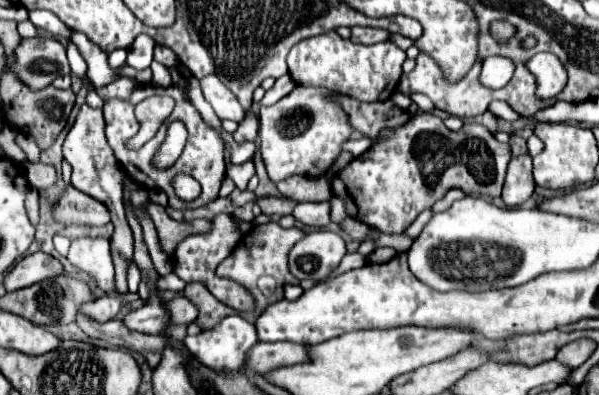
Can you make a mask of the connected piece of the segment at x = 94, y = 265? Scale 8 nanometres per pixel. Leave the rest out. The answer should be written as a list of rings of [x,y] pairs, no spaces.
[[[76,238],[70,246],[68,260],[86,274],[92,274],[98,280],[98,288],[106,294],[114,292],[114,264],[108,238]]]

